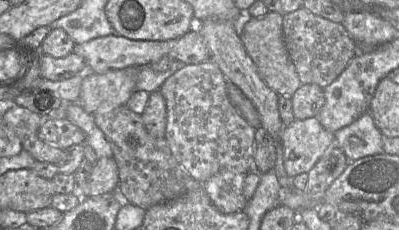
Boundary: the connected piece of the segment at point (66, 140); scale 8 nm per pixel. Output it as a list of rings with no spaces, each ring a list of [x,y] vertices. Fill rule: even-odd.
[[[67,118],[47,119],[40,126],[38,137],[62,150],[75,144],[86,143],[85,133]]]

